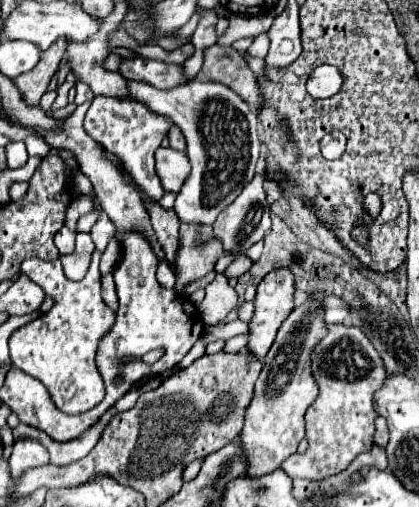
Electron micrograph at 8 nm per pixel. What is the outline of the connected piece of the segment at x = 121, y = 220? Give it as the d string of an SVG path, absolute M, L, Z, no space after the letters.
M90 102L80 104L80 106L76 108L76 112L64 122L64 126L62 126L56 134L44 132L44 130L40 130L40 128L38 128L36 132L46 140L46 144L48 144L50 148L58 148L58 150L68 150L68 152L72 152L72 154L74 154L74 160L76 160L76 164L78 164L78 168L80 168L80 172L92 182L94 194L100 198L104 212L110 216L110 220L116 224L116 228L140 230L140 232L144 232L144 234L148 236L148 240L152 242L152 246L154 246L158 258L164 260L164 252L162 252L160 244L156 242L156 236L154 236L152 224L150 224L150 216L146 214L146 208L144 208L144 204L142 204L140 194L126 182L122 170L120 170L110 158L106 158L106 154L102 152L102 148L98 146L98 142L94 142L94 140L86 134L86 130L82 128L82 120L84 120L84 114L86 114L88 106L90 106Z

